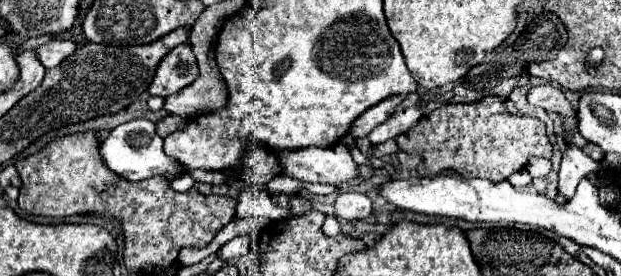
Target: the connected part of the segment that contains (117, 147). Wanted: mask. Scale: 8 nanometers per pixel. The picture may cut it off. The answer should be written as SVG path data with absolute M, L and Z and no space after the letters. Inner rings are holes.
M133 119L111 129L105 137L99 139L99 155L113 173L117 173L127 181L143 181L155 175L161 175L165 179L173 179L177 175L193 175L195 181L209 183L209 185L229 185L233 181L233 177L225 175L223 171L203 171L203 169L187 171L183 165L167 157L163 151L163 141L155 133L155 123L149 119Z

